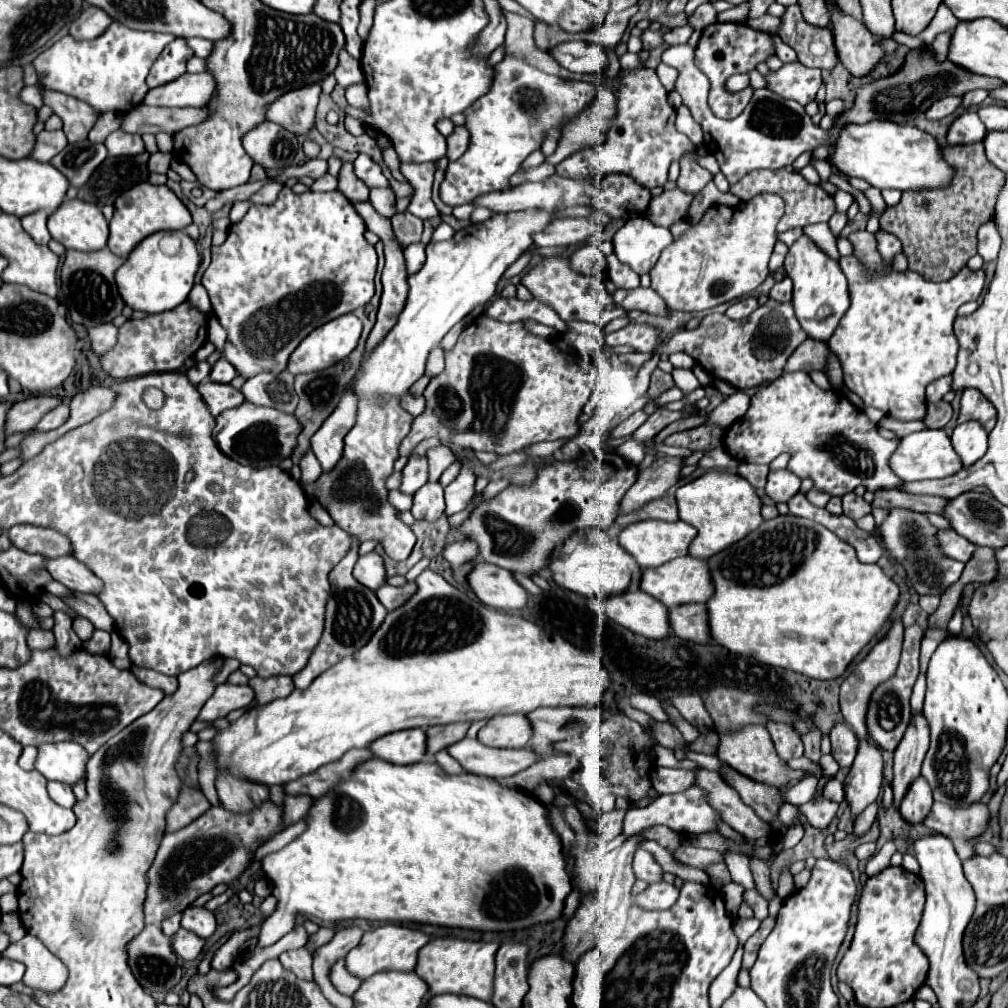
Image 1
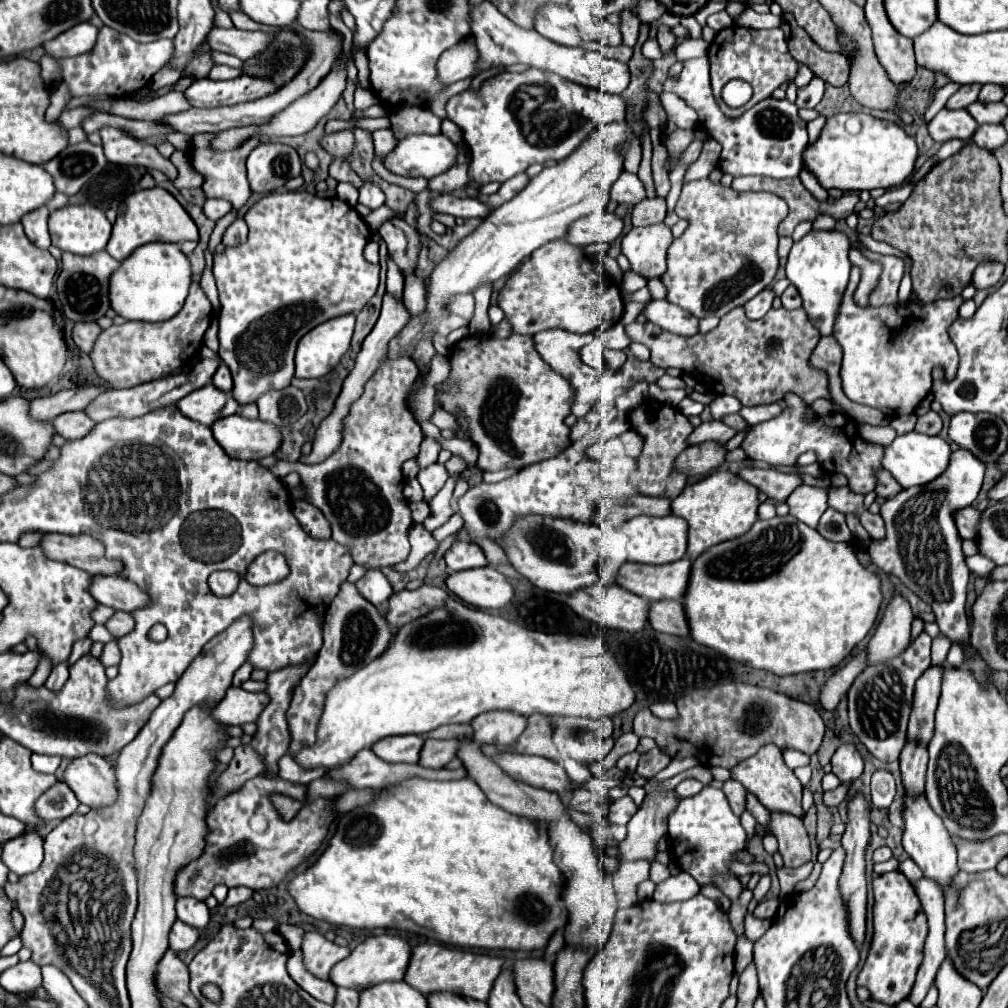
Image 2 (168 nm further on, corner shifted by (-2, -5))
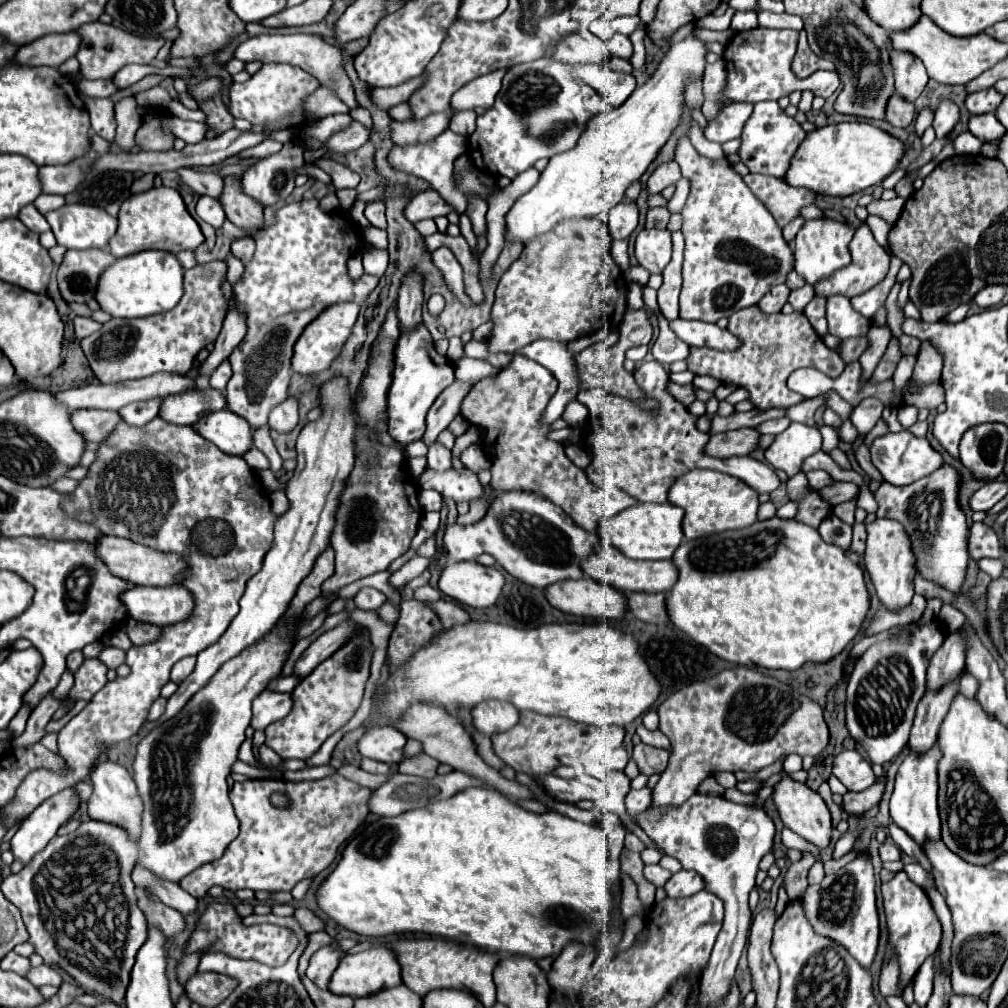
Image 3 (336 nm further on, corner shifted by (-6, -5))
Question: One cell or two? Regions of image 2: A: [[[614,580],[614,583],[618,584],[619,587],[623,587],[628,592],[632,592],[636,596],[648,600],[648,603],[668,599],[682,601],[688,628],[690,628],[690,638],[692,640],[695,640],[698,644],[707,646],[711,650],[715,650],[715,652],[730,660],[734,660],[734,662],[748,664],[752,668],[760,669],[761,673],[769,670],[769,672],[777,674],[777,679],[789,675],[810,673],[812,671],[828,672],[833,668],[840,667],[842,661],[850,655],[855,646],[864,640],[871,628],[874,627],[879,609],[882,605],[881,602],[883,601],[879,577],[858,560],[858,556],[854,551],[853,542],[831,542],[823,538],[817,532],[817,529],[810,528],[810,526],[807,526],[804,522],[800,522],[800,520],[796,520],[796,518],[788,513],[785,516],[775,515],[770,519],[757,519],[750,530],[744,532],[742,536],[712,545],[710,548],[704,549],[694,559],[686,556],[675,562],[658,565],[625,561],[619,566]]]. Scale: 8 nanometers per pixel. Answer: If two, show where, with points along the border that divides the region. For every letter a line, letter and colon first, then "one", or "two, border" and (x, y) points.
A: two, border (692, 559), (688, 580), (682, 600)

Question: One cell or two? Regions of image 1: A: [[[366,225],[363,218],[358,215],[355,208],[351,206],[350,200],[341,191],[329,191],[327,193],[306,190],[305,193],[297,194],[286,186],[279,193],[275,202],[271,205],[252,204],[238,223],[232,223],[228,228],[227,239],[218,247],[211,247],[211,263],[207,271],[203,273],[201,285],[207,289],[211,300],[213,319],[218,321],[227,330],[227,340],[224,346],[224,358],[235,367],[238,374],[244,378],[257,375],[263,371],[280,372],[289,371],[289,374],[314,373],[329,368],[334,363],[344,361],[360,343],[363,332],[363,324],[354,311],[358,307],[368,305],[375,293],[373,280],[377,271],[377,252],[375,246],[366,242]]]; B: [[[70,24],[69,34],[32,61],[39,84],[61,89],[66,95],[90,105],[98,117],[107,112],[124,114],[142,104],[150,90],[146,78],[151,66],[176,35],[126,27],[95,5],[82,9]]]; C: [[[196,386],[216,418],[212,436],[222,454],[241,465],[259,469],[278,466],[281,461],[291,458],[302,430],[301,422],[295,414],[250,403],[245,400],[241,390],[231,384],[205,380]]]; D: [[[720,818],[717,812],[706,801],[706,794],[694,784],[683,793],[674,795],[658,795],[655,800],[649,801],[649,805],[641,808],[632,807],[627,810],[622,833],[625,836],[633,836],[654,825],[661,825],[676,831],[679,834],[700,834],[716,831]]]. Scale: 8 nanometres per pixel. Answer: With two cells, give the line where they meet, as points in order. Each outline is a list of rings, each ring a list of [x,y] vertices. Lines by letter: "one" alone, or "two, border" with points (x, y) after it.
A: two, border (353, 312), (341, 314), (317, 326), (290, 353), (285, 366), (286, 369)
B: two, border (113, 20), (103, 32), (90, 39), (78, 39), (69, 34)
C: two, border (245, 401), (224, 410), (216, 418)
D: one

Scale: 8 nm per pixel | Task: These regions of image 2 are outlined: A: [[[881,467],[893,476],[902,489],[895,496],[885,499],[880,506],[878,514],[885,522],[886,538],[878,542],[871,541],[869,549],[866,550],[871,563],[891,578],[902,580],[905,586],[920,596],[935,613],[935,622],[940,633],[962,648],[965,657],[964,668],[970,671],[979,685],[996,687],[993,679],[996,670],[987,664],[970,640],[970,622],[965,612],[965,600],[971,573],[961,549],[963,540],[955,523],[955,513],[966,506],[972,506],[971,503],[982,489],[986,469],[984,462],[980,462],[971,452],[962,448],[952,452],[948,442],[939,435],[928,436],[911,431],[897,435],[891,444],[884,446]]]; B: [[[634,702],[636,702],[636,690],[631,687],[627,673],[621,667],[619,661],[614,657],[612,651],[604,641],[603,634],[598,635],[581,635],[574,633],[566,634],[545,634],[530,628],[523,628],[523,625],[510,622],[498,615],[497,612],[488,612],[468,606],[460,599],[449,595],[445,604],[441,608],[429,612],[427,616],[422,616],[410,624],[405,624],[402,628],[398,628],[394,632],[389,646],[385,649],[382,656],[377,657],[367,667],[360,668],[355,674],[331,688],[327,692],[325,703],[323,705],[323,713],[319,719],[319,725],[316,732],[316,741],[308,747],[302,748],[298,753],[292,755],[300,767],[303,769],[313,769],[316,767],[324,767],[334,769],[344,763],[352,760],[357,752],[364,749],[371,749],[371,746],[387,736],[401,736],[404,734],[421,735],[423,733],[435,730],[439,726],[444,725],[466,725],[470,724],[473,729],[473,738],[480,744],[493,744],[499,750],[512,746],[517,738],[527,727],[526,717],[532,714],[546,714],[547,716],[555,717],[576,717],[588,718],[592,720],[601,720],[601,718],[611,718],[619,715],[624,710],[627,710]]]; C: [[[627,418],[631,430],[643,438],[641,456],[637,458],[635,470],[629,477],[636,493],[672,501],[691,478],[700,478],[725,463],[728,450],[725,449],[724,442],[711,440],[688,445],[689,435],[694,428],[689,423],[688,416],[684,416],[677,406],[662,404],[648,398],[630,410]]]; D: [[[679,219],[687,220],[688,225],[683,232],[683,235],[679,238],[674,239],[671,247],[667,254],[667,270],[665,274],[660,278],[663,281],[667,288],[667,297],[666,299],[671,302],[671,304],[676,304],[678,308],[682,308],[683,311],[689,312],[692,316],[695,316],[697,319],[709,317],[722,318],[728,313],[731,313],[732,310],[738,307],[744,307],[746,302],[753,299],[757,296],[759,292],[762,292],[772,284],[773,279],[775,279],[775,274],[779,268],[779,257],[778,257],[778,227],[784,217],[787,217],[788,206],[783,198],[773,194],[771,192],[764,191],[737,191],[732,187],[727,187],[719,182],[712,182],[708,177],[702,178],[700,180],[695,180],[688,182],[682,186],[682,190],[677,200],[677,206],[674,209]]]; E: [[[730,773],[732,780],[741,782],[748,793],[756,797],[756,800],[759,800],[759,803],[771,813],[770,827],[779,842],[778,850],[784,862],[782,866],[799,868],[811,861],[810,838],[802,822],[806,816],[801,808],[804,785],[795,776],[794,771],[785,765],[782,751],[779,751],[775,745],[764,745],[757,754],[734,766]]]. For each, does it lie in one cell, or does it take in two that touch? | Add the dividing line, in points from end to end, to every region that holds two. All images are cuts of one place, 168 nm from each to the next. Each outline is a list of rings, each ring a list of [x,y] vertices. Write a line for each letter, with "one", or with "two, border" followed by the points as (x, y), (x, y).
A: two, border (952, 452), (949, 455), (946, 467), (931, 481), (902, 489)
B: two, border (525, 717), (515, 711), (491, 709), (483, 711), (470, 723)
C: two, border (688, 445), (677, 456), (673, 465), (689, 479)
D: one
E: two, border (771, 813), (780, 812), (795, 815), (802, 820)

